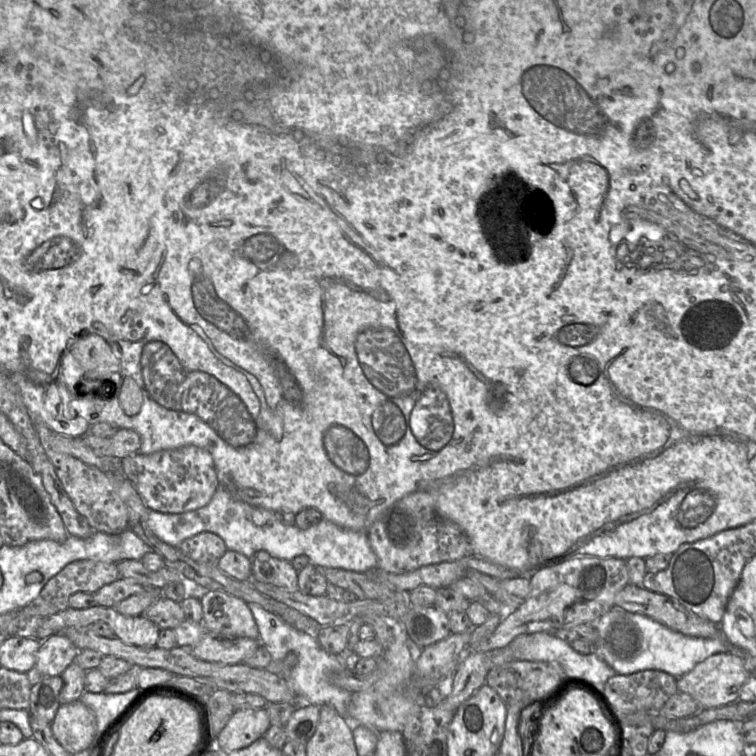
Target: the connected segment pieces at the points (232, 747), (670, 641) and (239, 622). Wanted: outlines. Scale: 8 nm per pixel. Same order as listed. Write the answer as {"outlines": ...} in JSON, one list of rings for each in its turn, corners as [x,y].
{"outlines":[[[[265,708],[236,710],[215,738],[213,748],[232,752],[248,747],[263,737],[270,726],[270,718]]],[[[613,607],[591,623],[599,633],[594,652],[620,675],[630,675],[642,670],[660,670],[679,678],[707,657],[731,652],[724,640],[687,636],[648,616],[628,612],[621,607]]],[[[207,590],[204,592],[191,592],[198,593],[198,597],[201,602],[203,618],[202,623],[206,631],[212,633],[219,633],[225,636],[234,636],[234,637],[245,637],[252,639],[259,639],[259,630],[256,624],[256,621],[253,617],[253,614],[248,606],[248,604],[241,598],[224,592],[222,590]]]]}

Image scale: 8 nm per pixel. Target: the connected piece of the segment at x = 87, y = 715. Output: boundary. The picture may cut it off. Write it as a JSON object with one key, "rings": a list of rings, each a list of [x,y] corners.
{"rings":[[[76,700],[59,707],[51,729],[58,743],[74,755],[91,746],[96,731],[96,718],[85,704]]]}

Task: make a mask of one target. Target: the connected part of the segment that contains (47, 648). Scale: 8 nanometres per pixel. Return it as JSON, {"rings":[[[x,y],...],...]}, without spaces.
{"rings":[[[52,635],[41,641],[35,667],[44,677],[61,676],[79,651],[66,636]]]}

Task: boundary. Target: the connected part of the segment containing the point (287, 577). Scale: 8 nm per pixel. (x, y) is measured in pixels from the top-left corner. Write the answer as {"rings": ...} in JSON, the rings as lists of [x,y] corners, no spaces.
{"rings":[[[260,550],[252,557],[252,578],[289,591],[298,590],[298,571],[286,560]]]}

